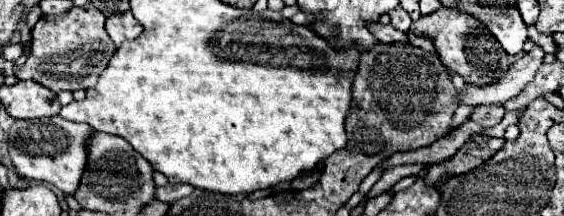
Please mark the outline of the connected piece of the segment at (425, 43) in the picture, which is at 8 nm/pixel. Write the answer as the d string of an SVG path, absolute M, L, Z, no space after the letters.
M408 32L408 38L410 38L412 46L416 46L416 48L422 48L422 50L426 50L426 52L434 52L434 54L436 54L436 48L432 46L432 40L430 40L430 38L416 36L416 34L412 34L412 32Z

